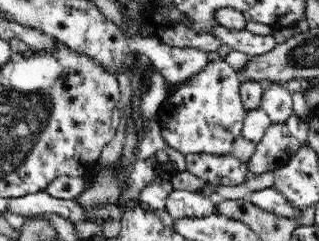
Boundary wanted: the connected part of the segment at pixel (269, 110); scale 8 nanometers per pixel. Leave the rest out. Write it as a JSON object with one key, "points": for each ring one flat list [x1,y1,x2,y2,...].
{"points":[[266,82,261,99,261,109,269,116,272,124,285,123,293,113,291,93,281,87,281,83]]}

